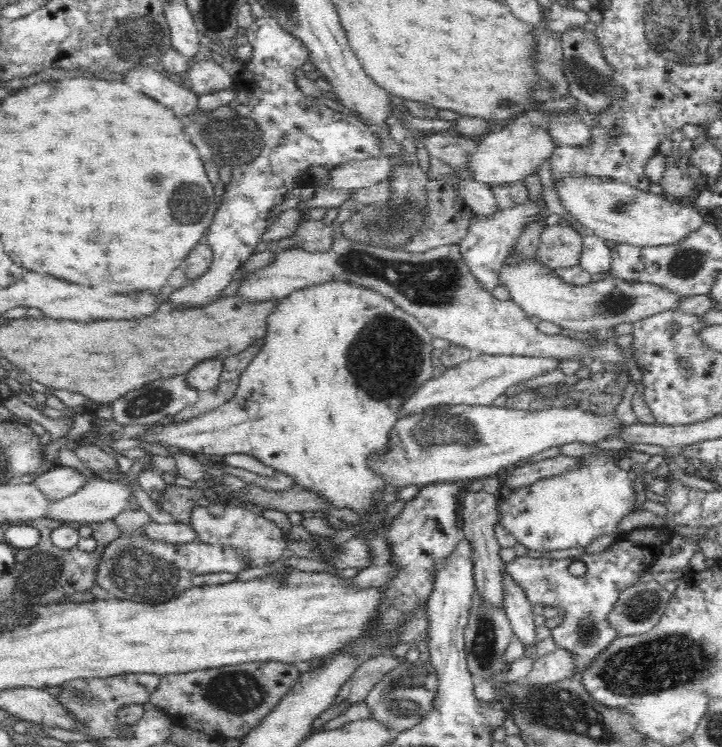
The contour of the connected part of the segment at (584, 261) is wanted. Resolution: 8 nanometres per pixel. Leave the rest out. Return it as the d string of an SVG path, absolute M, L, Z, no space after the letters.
M586 235L582 256L577 266L580 266L590 276L604 276L604 274L610 276L610 272L612 272L612 249L598 235Z

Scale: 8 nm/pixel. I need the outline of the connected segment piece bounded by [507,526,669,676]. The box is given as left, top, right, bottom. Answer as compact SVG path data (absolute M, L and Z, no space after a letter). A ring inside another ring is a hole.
M648 526L621 534L614 548L602 554L582 554L576 558L557 561L524 556L507 564L507 570L526 588L534 605L558 606L564 613L564 622L552 630L552 637L557 646L578 653L576 659L580 665L580 672L576 675L581 676L585 666L616 638L616 633L606 625L606 614L616 604L620 592L638 583L640 574L659 558L663 538L669 531L668 527L655 529ZM580 561L586 566L584 576L576 576L570 572L570 566Z

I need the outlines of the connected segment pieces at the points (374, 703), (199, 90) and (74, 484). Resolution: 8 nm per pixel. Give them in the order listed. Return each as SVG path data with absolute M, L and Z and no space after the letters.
M431 661L416 664L400 662L400 664L388 671L381 682L378 682L367 695L365 704L371 712L371 716L388 723L396 731L410 728L426 716L432 706L434 694L438 688L438 679Z
M210 58L196 62L189 75L192 83L191 90L197 95L233 89L233 78L230 73Z
M56 465L50 472L34 478L33 487L48 502L62 500L75 492L90 478L73 468Z

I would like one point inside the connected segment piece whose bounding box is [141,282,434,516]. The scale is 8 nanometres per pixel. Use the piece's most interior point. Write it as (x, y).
(339, 363)

